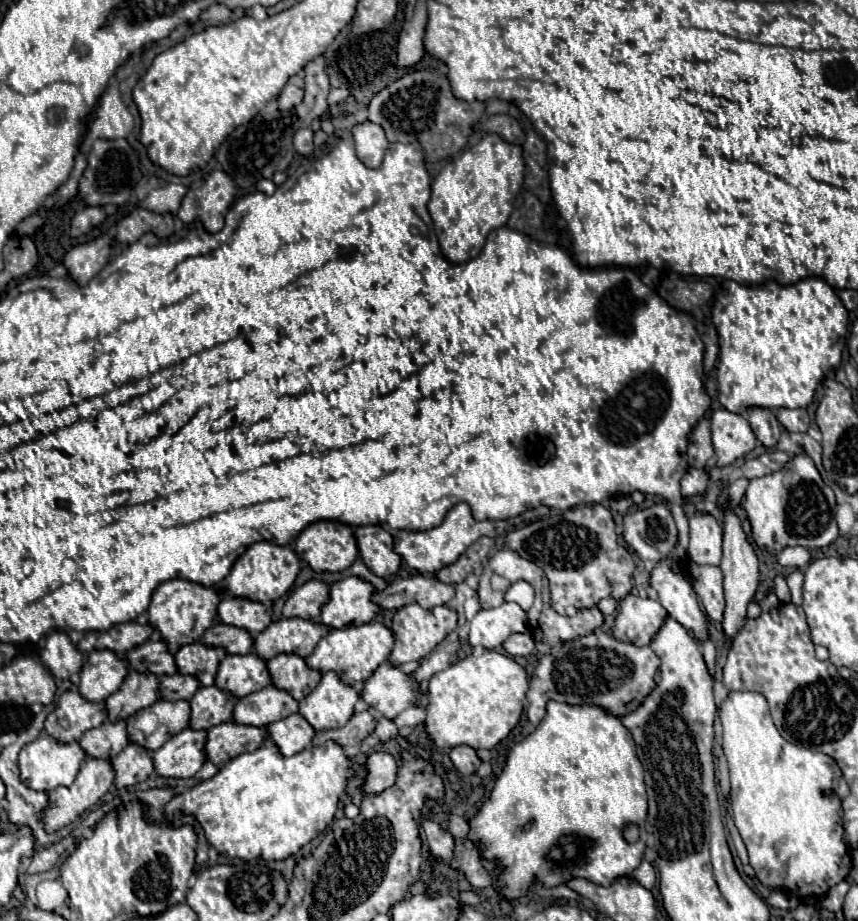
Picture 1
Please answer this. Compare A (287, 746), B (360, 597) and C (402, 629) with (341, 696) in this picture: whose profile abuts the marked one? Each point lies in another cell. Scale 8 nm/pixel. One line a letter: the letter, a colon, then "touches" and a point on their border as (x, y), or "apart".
A: touches (306, 722)
B: apart
C: apart

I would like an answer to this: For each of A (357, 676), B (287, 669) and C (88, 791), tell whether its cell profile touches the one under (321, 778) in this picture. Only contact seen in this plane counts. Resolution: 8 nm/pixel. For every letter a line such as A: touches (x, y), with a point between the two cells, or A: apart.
A: apart
B: apart
C: apart

